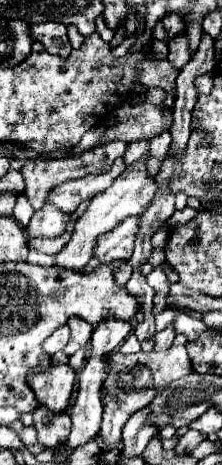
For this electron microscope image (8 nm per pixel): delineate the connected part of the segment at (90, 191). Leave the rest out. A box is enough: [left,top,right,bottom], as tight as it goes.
[46,160,124,214]

